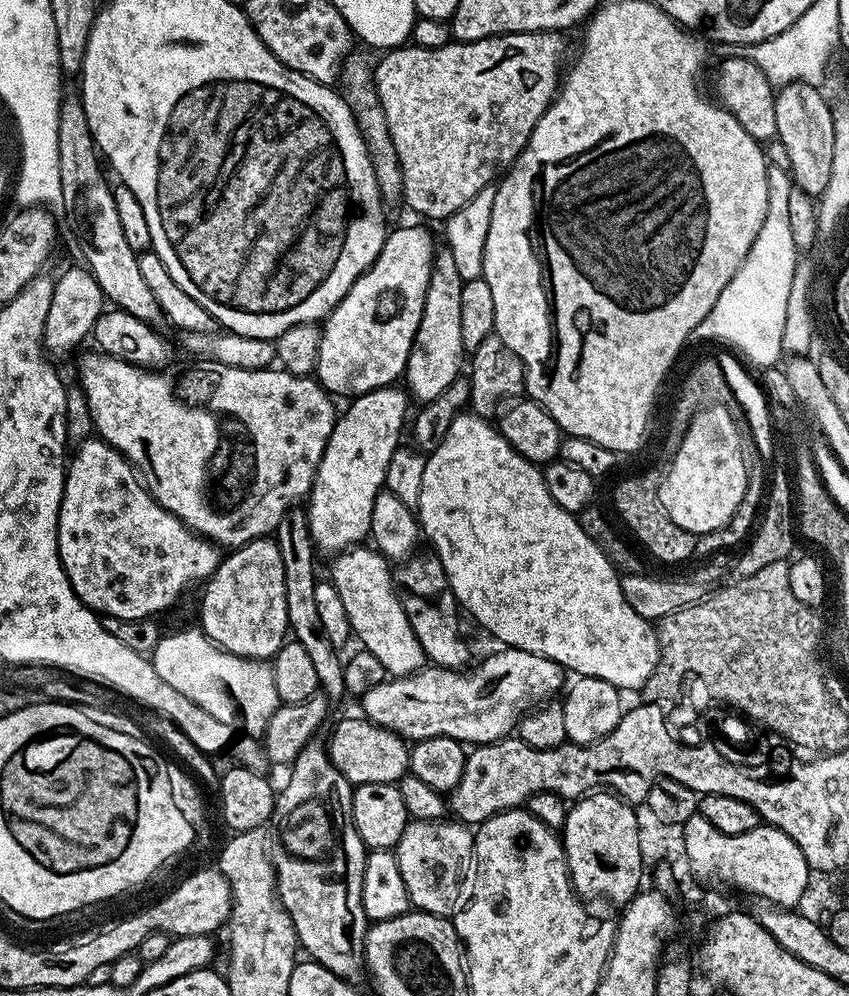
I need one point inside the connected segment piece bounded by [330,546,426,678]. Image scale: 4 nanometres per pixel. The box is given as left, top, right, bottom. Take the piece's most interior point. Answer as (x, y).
(373, 607)

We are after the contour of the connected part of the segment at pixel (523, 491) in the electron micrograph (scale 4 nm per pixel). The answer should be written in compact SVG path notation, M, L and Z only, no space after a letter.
M468 410L461 411L450 422L450 428L446 430L446 438L442 438L442 442L427 453L424 462L418 523L426 540L428 536L429 542L436 547L435 559L440 560L446 570L448 586L456 596L457 605L467 615L469 612L494 639L501 640L501 645L550 658L569 673L576 672L572 674L577 677L602 678L602 682L610 682L615 688L621 690L643 689L645 682L650 678L650 674L654 674L660 661L660 643L656 637L656 628L630 608L629 602L626 602L626 598L623 597L616 565L590 539L586 530L582 530L579 519L573 513L562 510L562 506L558 506L558 502L550 498L550 490L546 490L543 471L526 458L522 458L522 454L518 454L514 446L510 446L506 438L501 436L493 425L491 428L488 423L489 421L483 416L477 416Z

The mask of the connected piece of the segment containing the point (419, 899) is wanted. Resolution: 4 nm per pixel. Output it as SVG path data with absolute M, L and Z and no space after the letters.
M448 818L412 820L394 851L398 870L402 870L402 882L406 882L408 903L413 909L452 918L472 901L476 869L474 832L469 825Z

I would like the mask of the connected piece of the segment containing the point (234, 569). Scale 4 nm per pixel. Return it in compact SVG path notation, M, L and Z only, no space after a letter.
M267 535L258 536L250 543L229 551L203 588L198 624L205 634L230 654L271 661L276 651L286 643L290 632L286 614L286 578L282 570L282 554L278 554L275 539Z

